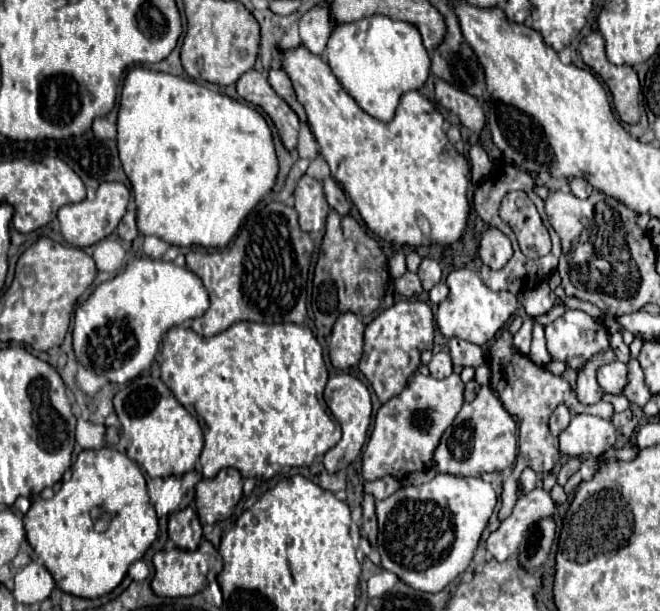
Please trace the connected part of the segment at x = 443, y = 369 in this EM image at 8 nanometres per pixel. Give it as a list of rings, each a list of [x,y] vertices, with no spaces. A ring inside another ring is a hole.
[[[437,352],[433,354],[431,362],[429,362],[429,372],[433,378],[447,378],[453,372],[453,364],[451,364],[451,356],[447,352]]]

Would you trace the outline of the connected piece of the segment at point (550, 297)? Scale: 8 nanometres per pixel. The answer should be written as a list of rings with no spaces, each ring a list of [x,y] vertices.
[[[541,282],[535,288],[521,292],[517,296],[517,300],[519,300],[519,304],[525,308],[525,312],[531,318],[537,318],[541,314],[547,314],[553,308],[553,304],[555,304],[557,298],[555,298],[553,290],[549,288],[549,284],[547,282]]]

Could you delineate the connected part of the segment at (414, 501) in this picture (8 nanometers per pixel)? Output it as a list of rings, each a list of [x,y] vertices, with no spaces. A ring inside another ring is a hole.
[[[439,474],[427,484],[399,488],[385,500],[377,500],[377,518],[379,518],[379,538],[377,550],[381,554],[381,568],[399,576],[401,582],[417,588],[419,592],[439,592],[449,582],[453,582],[461,572],[467,570],[475,548],[479,544],[481,532],[485,530],[489,516],[493,514],[497,494],[493,486],[481,478],[463,478],[453,474]]]

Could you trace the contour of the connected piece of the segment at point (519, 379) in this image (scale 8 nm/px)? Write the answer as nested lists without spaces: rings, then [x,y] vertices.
[[[503,330],[501,336],[489,346],[487,364],[491,368],[493,392],[499,396],[505,410],[523,422],[523,430],[519,430],[519,456],[515,464],[517,472],[521,472],[523,468],[533,468],[537,476],[543,476],[543,474],[549,474],[555,468],[555,464],[561,460],[561,454],[555,446],[555,436],[549,432],[549,416],[559,404],[567,404],[577,414],[587,412],[601,418],[613,416],[613,406],[609,402],[583,406],[563,376],[551,374],[549,370],[529,360],[529,356],[517,352],[513,348],[513,336],[509,334],[509,330]]]

